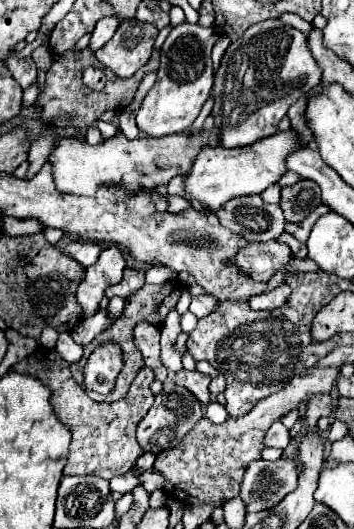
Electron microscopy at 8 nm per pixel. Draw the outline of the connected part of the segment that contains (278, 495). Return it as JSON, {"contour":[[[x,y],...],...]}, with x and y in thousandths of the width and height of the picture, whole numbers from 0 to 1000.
{"contour":[[[794,864],[782,871],[715,871],[692,887],[675,940],[698,970],[777,958],[805,936],[833,928],[850,883],[833,868]]]}

